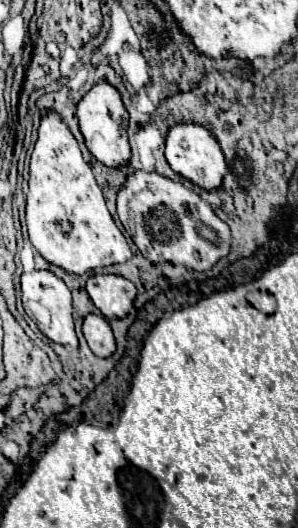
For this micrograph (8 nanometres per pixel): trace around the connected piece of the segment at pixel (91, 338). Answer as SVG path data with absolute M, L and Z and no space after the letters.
M86 314L82 332L84 332L84 338L86 338L90 350L96 356L108 358L116 350L116 342L114 342L114 336L112 336L112 330L110 330L106 318L102 318L98 314Z

